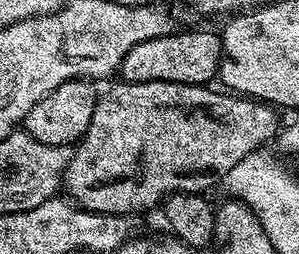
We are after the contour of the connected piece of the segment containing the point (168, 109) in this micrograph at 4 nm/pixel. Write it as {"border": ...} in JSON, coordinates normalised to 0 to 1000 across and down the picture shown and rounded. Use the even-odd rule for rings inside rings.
{"border":[[[492,319],[462,331],[395,323],[365,366],[341,374],[318,417],[318,449],[304,449],[304,496],[291,496],[281,535],[258,555],[241,587],[241,614],[221,654],[211,705],[211,740],[227,783],[261,803],[271,819],[288,819],[298,835],[328,835],[348,850],[428,854],[431,835],[485,835],[495,819],[535,807],[562,772],[585,768],[589,756],[652,756],[662,764],[696,760],[696,740],[712,740],[742,720],[773,669],[773,654],[789,654],[796,638],[813,638],[826,606],[883,587],[886,563],[926,520],[926,441],[916,413],[883,398],[823,386],[806,370],[769,370],[763,358],[736,354],[722,362],[712,339],[682,331],[602,331],[599,323],[559,319]]]}

